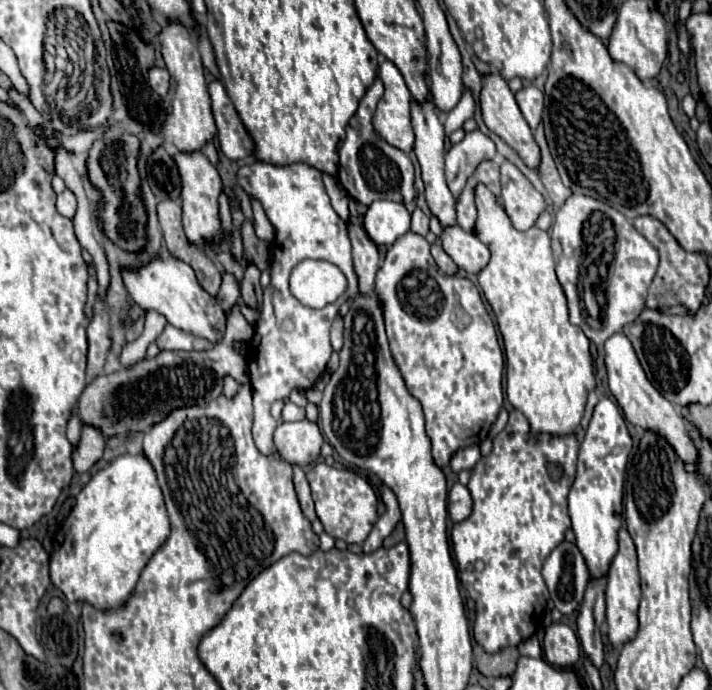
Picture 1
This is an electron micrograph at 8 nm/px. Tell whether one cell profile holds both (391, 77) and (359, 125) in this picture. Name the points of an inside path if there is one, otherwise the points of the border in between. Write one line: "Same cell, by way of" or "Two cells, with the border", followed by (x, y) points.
Two cells, with the border (377, 77), (382, 79), (384, 93), (382, 99), (378, 102), (376, 113), (373, 117), (373, 125), (376, 132), (390, 146), (393, 146)

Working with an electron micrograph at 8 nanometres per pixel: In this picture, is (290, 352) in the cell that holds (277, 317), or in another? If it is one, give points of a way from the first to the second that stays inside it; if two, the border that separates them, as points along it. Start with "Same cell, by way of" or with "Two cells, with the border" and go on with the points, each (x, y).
Same cell, by way of (292, 347)

